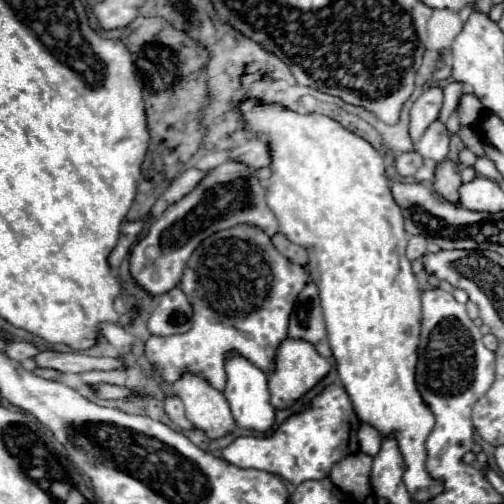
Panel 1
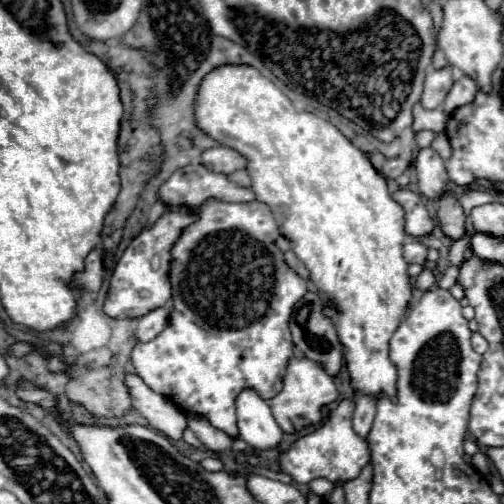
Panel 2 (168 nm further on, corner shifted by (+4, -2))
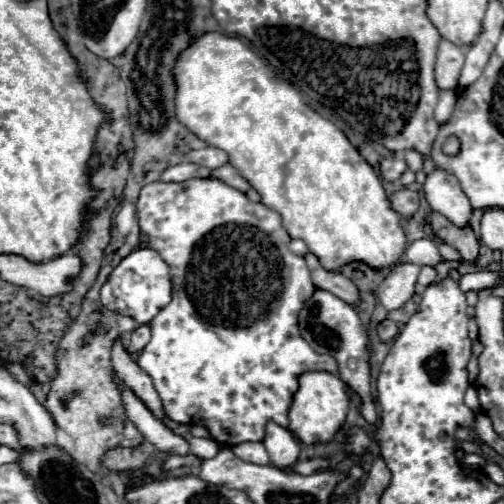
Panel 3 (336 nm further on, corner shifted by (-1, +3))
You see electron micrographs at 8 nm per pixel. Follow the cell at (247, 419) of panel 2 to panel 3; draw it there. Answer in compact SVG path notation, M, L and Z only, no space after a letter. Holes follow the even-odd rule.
M268 423L266 427L266 437L264 437L264 447L270 455L270 461L286 471L286 473L292 473L292 467L296 465L298 457L300 457L300 445L292 439L290 431L280 427L280 425L274 425L274 423Z

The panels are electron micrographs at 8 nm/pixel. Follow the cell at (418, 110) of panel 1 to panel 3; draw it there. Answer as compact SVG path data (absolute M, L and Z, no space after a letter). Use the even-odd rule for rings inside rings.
M442 39L438 45L438 59L436 59L436 83L440 89L456 89L458 77L464 65L464 49L454 45L448 39Z

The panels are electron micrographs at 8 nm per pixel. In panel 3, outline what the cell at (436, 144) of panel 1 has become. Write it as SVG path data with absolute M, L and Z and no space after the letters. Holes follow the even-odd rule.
M434 169L424 183L424 197L430 203L432 211L442 213L452 225L468 227L472 217L472 205L464 195L458 179L442 169Z

